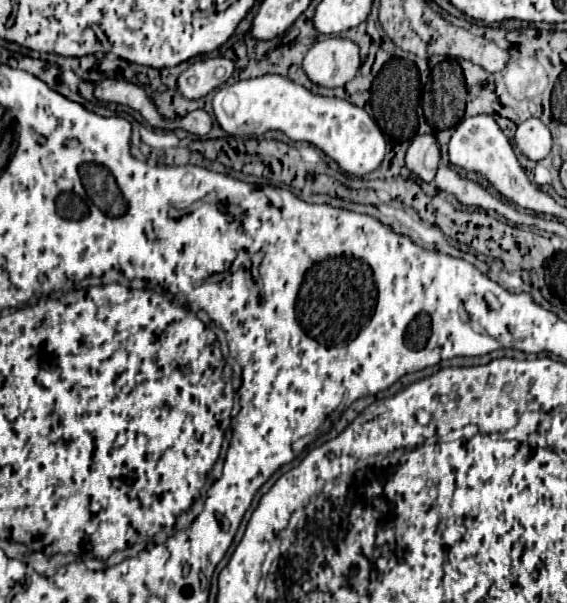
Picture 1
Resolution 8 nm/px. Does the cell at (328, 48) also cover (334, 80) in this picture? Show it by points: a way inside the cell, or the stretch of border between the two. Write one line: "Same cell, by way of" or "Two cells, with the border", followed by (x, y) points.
Same cell, by way of (329, 82)

